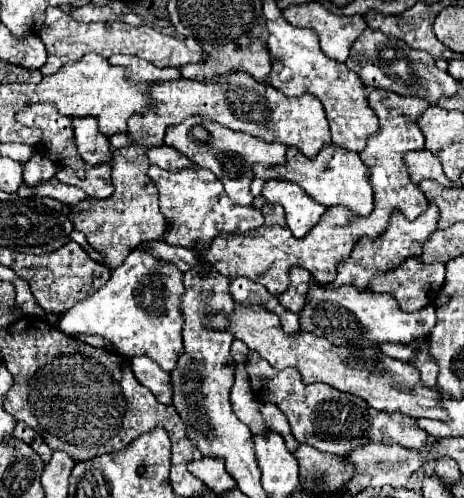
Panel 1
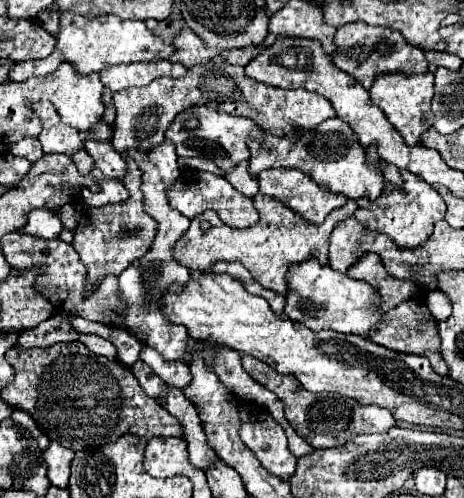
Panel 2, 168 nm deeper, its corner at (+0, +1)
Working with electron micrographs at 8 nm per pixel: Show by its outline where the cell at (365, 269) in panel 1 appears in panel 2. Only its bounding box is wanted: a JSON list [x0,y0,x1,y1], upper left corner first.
[355,169,445,249]

